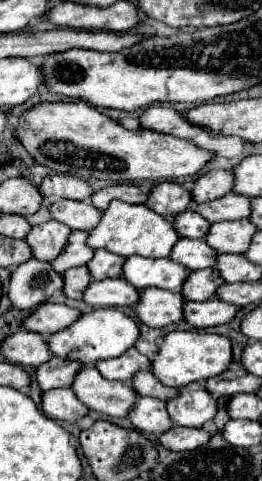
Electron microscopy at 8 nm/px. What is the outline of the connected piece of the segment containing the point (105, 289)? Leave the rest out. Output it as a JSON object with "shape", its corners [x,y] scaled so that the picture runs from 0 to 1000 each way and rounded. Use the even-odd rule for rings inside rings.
{"shape":[[[466,576],[351,584],[313,617],[351,638],[504,638],[527,626],[527,605]]]}

